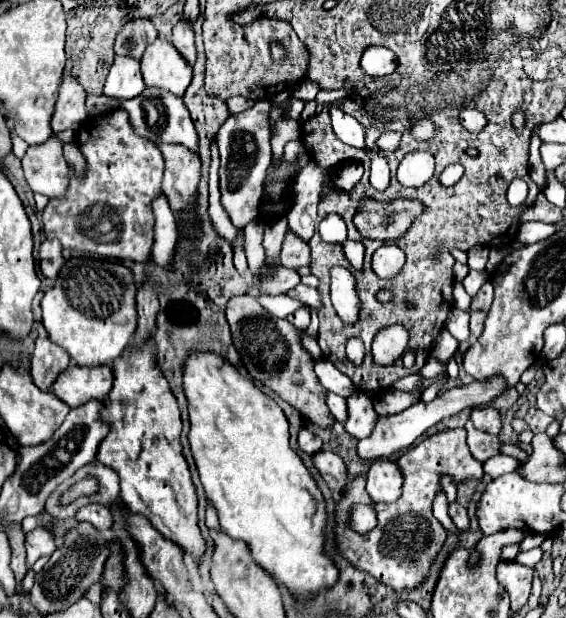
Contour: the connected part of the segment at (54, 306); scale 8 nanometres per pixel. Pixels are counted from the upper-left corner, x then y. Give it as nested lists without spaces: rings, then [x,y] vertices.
[[[76,257],[64,265],[56,285],[44,293],[42,323],[52,343],[68,351],[76,365],[110,365],[120,357],[136,327],[136,283],[132,271],[118,263]]]

